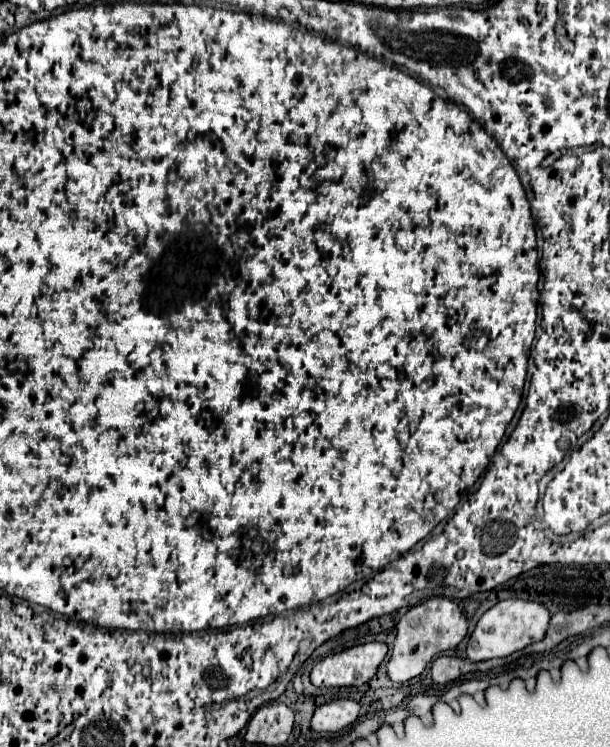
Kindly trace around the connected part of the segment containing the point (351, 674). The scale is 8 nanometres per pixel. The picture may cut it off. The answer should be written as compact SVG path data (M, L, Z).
M366 643L328 655L314 665L310 683L314 687L360 687L376 675L386 651L384 643Z

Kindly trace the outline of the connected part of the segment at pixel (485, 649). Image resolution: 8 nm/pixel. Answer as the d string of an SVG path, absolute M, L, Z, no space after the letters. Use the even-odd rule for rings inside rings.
M506 599L498 601L492 609L488 609L476 623L474 633L470 635L466 653L470 661L486 661L494 657L508 657L514 651L520 651L532 643L538 643L546 637L550 613L544 605L536 601L524 599Z

